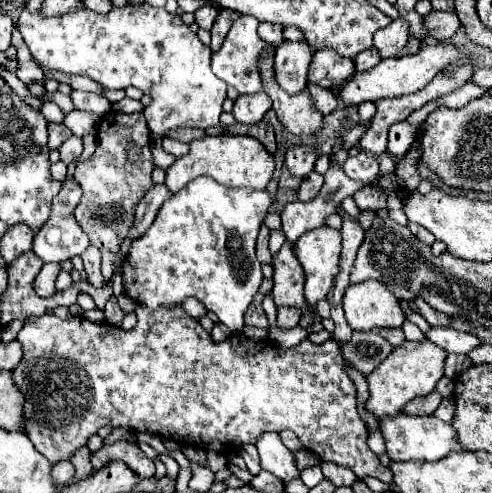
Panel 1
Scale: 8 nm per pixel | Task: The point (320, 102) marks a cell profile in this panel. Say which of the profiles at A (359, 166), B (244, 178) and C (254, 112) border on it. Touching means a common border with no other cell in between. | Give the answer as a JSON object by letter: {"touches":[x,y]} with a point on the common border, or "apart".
{"A":"apart","B":"apart","C":"apart"}

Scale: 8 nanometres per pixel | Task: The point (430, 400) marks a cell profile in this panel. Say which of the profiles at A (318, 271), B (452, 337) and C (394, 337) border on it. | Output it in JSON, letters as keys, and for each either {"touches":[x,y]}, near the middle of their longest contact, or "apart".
{"A":"apart","B":"apart","C":"apart"}

